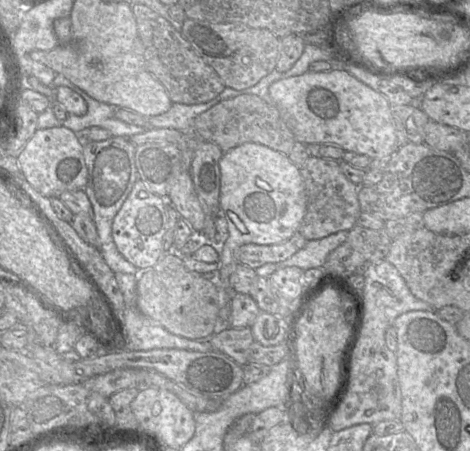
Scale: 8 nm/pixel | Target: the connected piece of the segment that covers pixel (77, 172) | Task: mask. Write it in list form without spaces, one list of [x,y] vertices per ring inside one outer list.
[[[63,126],[37,129],[17,156],[22,176],[36,191],[48,198],[58,198],[67,191],[83,190],[88,180],[83,143],[82,136],[79,139],[75,132]]]

